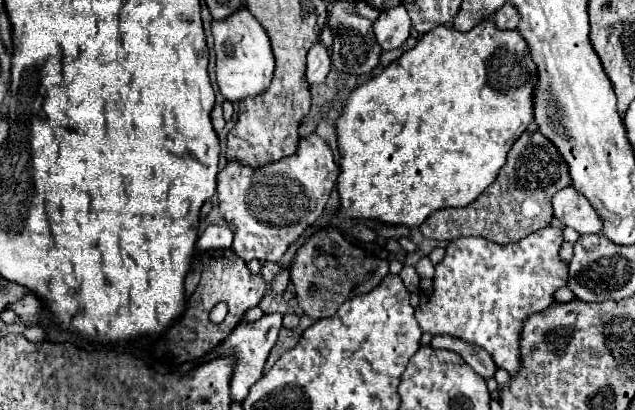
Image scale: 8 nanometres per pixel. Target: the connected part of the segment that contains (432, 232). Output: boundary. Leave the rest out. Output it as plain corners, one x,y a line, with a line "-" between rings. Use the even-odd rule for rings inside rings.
523,132
507,154
505,166
501,166
497,180
483,190
469,206
457,210
437,210
421,224
421,234
433,240
455,240
459,236
483,236
497,244
513,244
545,226
553,220
551,198
561,188
571,186
569,168
557,148
539,132

